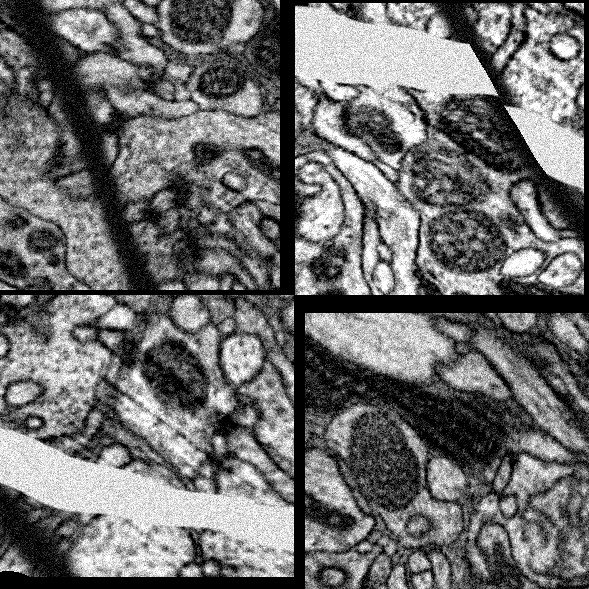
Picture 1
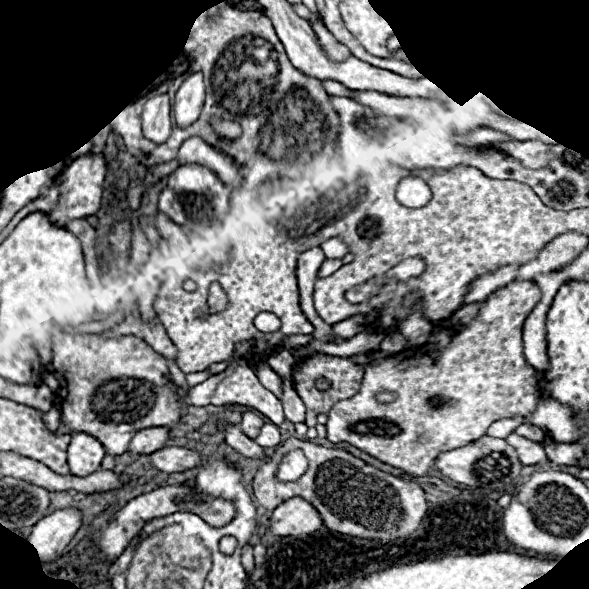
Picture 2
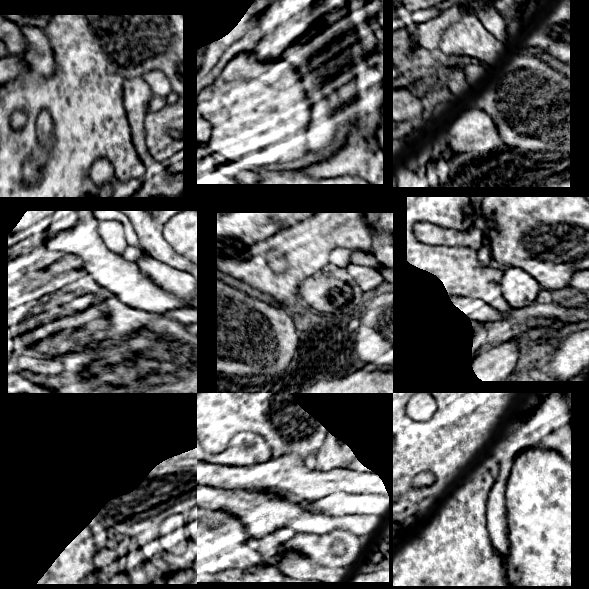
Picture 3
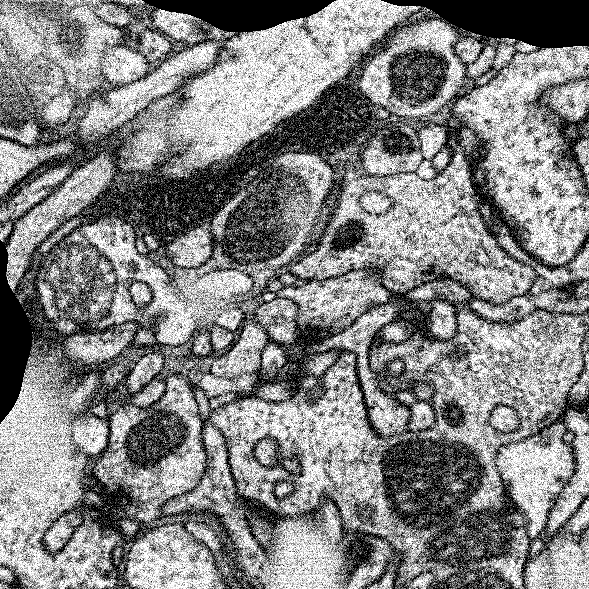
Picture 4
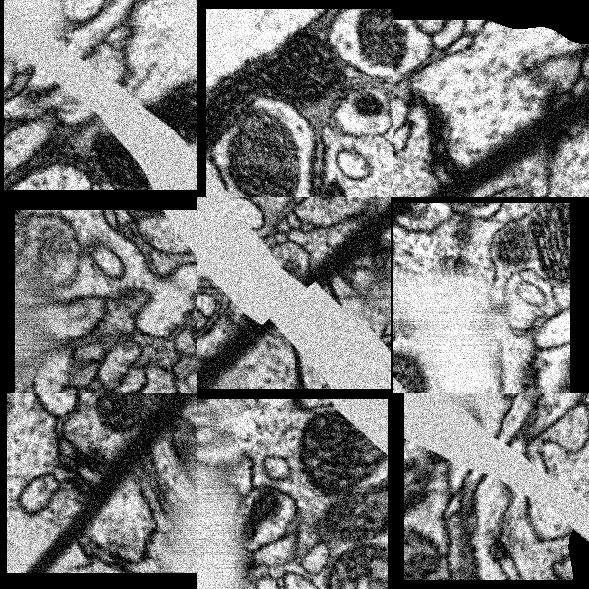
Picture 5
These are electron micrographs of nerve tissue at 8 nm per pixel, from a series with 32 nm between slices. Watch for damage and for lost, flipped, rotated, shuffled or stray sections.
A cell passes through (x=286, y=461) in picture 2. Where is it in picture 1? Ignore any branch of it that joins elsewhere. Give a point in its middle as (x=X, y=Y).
(x=419, y=525)

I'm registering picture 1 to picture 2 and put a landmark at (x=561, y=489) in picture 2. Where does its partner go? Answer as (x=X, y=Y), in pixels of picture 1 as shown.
(x=180, y=29)

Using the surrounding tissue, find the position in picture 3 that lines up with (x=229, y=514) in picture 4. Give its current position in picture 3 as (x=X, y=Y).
(x=354, y=124)

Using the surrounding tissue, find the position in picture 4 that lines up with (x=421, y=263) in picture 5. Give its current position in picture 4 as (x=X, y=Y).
(x=488, y=355)

